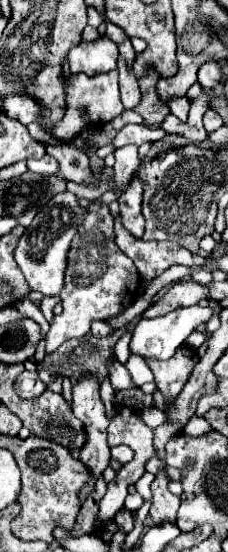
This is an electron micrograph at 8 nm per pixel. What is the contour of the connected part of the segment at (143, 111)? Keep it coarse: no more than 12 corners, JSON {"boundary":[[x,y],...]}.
{"boundary":[[157,73],[139,81],[143,99],[135,109],[149,127],[169,113],[155,97]]}

